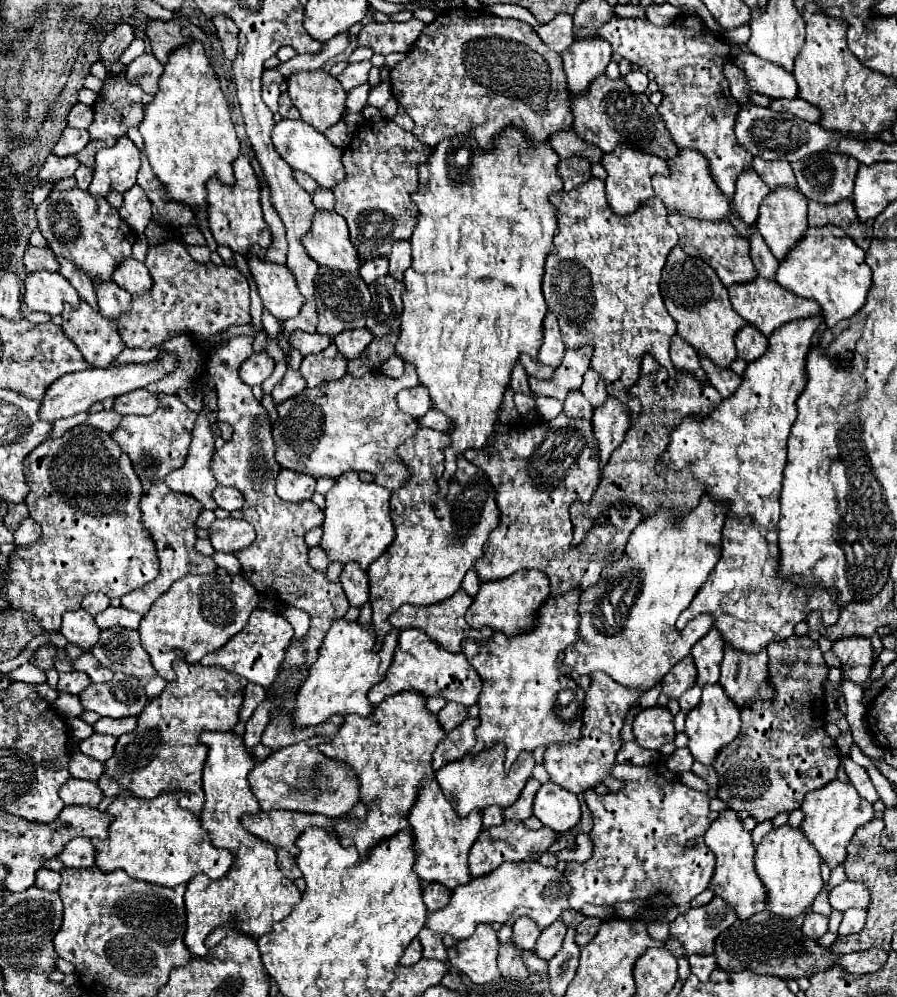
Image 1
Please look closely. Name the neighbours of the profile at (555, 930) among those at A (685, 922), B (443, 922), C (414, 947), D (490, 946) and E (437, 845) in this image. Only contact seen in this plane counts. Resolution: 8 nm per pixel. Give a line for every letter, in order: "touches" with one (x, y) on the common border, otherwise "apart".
A: apart
B: touches (550, 924)
C: apart
D: apart
E: apart

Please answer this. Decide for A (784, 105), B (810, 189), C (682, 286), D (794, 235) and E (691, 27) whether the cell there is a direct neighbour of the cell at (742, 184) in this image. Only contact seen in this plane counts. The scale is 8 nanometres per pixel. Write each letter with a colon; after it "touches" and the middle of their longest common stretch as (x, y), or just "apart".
A: apart
B: apart
C: apart
D: touches (759, 206)
E: touches (736, 181)

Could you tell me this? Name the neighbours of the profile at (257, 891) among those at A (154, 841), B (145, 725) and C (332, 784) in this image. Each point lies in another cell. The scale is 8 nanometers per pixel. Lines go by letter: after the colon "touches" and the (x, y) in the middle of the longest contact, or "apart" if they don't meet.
A: touches (217, 847)
B: touches (205, 762)
C: touches (252, 789)

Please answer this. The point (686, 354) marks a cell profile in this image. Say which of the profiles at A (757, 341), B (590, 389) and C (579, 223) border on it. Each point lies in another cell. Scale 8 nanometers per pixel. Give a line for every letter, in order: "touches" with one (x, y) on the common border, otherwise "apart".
A: apart
B: apart
C: touches (669, 352)

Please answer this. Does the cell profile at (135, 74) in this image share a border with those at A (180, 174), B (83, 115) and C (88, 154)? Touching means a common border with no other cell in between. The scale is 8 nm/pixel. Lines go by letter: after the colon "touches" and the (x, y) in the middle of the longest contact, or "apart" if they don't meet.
A: touches (159, 80)
B: apart
C: touches (132, 83)

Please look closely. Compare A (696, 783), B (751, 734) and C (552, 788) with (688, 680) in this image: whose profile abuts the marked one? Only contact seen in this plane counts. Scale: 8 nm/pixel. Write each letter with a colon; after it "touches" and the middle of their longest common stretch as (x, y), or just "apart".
A: apart
B: apart
C: apart

